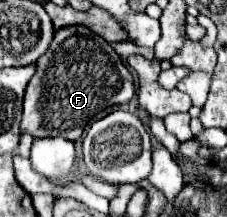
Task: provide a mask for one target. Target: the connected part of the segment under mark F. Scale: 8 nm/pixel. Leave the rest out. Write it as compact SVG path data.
M85 26L61 28L55 32L47 52L37 60L37 70L27 84L21 134L31 134L33 138L63 136L75 142L97 112L115 104L127 104L133 94L133 76L111 44Z

